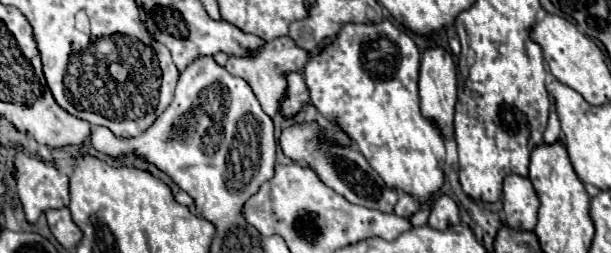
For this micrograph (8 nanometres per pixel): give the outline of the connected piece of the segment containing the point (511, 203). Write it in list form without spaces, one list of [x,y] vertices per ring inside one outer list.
[[[508,175],[504,179],[504,213],[510,227],[532,231],[536,225],[538,207],[540,199],[528,177]]]

